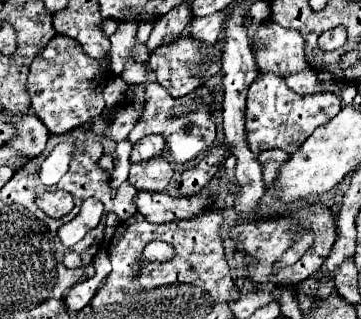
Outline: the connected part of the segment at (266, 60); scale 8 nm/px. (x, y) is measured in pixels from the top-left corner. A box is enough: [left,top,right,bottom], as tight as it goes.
[253,20,307,76]

